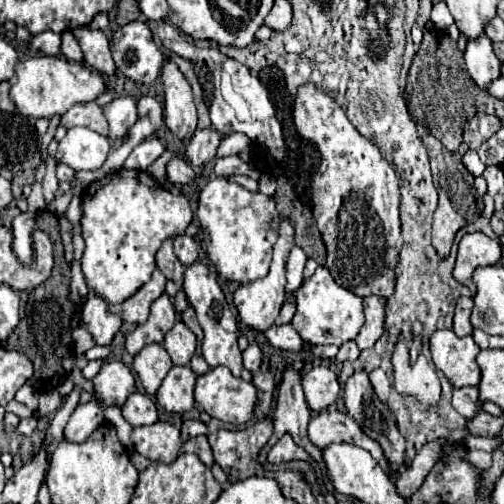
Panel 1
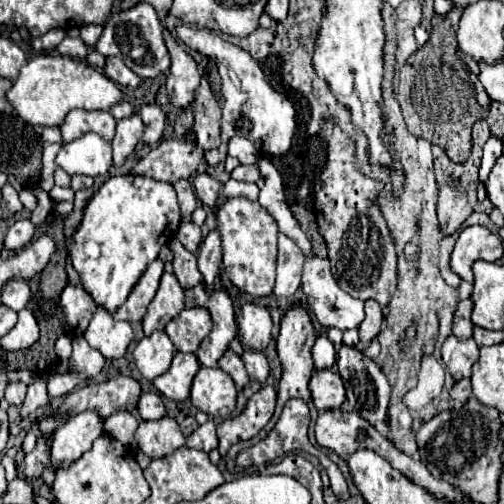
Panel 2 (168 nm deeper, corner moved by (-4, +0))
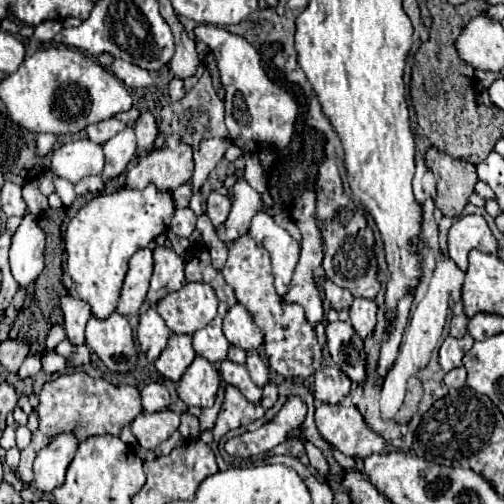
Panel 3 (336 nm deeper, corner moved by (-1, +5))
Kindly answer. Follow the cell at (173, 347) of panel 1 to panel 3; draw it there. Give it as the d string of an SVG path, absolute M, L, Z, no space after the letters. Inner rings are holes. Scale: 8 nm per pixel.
M192 282L184 284L184 288L176 294L168 294L168 298L160 300L156 310L174 334L192 336L196 330L212 322L216 316L216 306L218 302L212 286L204 282Z

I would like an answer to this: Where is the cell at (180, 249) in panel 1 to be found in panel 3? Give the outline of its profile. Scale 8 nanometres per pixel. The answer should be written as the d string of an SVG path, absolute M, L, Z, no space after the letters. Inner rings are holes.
M178 208L174 212L174 218L172 218L172 224L170 224L170 230L180 236L180 238L190 238L190 234L194 232L196 228L196 216L190 208Z

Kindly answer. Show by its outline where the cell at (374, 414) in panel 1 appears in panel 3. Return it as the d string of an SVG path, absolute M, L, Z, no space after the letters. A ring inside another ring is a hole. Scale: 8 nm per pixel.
M332 322L326 326L328 350L334 364L358 384L366 382L366 352L362 338L352 330L348 322Z

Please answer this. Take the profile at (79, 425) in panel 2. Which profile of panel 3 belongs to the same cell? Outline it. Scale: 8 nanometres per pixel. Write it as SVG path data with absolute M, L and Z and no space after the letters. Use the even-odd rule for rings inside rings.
M74 432L56 434L46 448L42 448L34 462L34 486L40 492L52 492L64 482L68 464L72 462L78 448Z

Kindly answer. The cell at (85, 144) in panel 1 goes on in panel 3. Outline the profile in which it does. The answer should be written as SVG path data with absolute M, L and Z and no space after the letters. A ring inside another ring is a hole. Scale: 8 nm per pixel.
M76 140L62 144L52 154L52 166L50 170L54 176L62 176L76 184L80 178L96 174L100 176L104 168L104 152L100 144L94 144L92 140Z

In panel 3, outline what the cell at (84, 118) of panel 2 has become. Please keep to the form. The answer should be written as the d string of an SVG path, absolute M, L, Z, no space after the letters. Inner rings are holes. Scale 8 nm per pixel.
M108 118L108 120L102 120L102 122L96 122L96 124L90 124L86 126L86 134L92 142L96 144L104 144L108 142L112 136L116 136L126 124L116 120L116 118Z

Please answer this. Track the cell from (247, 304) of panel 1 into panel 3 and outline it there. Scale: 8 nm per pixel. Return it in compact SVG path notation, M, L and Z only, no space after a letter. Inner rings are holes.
M234 304L224 316L224 336L230 344L246 352L256 352L264 344L264 332L258 328L250 310L242 304Z

